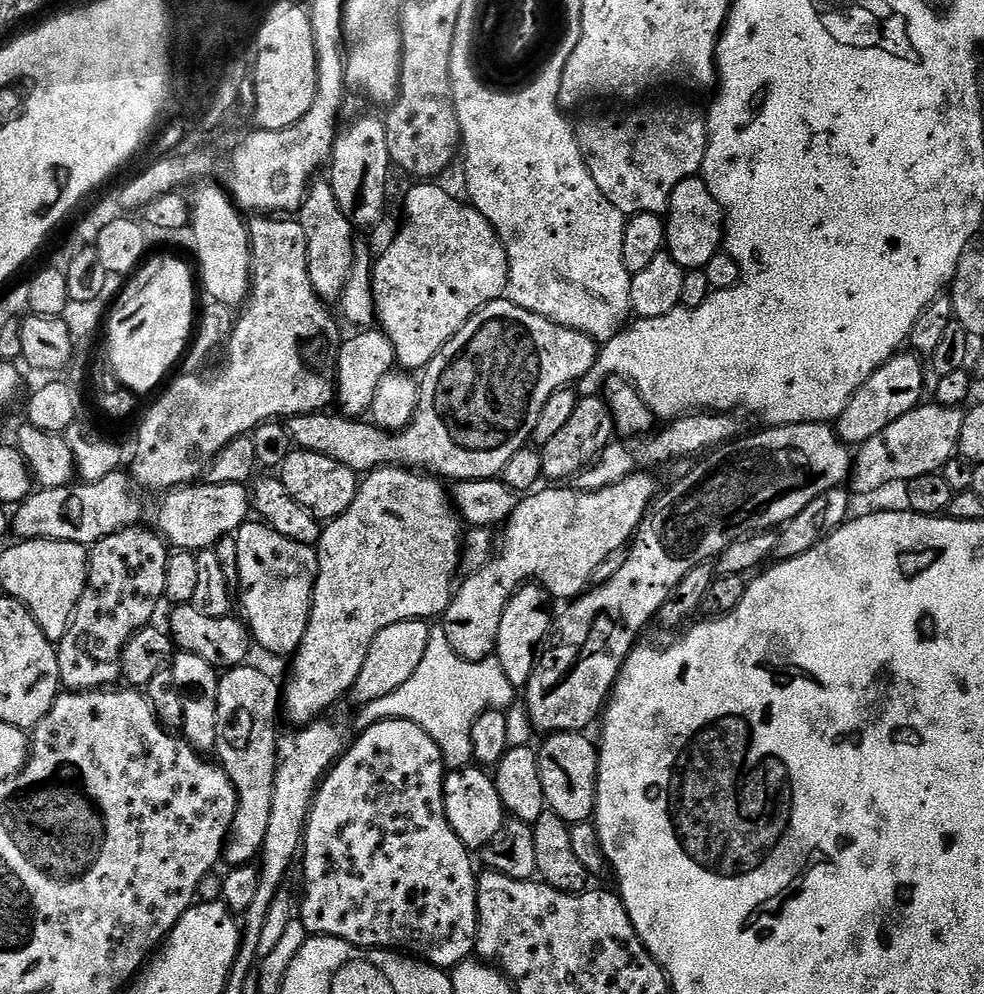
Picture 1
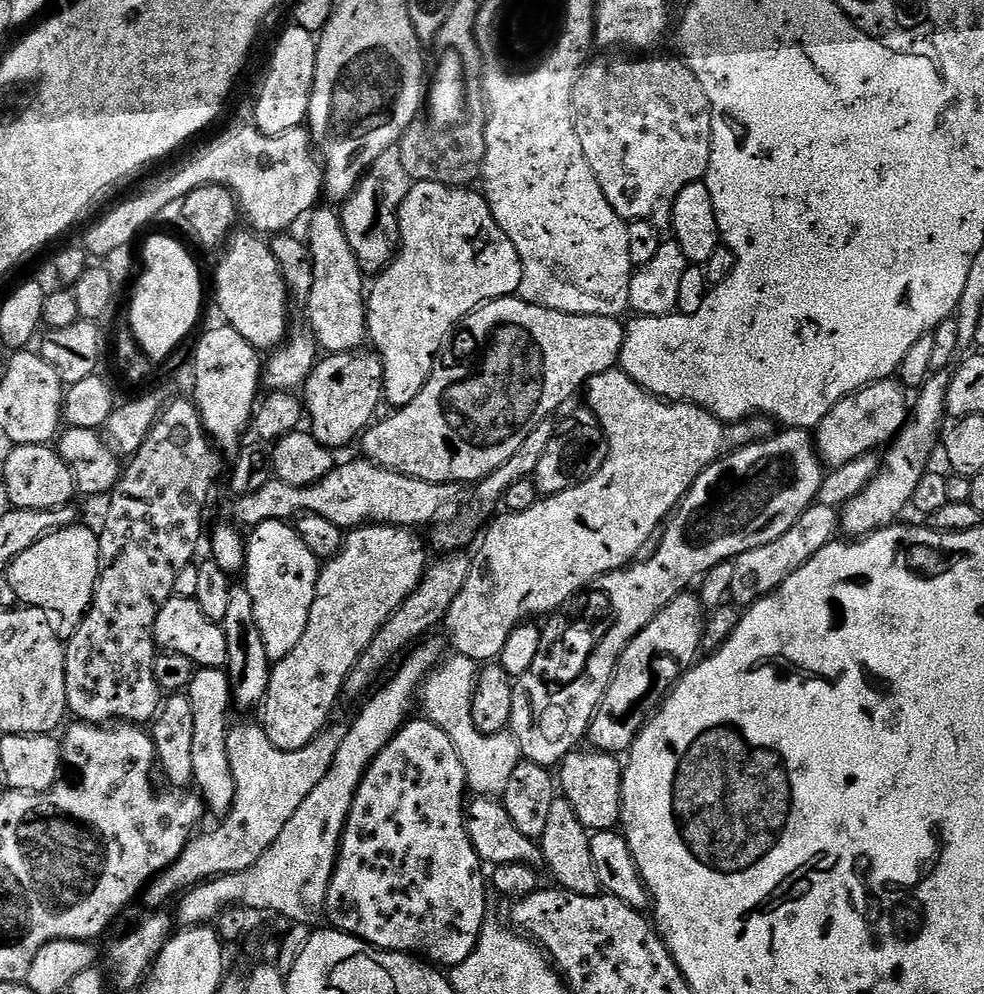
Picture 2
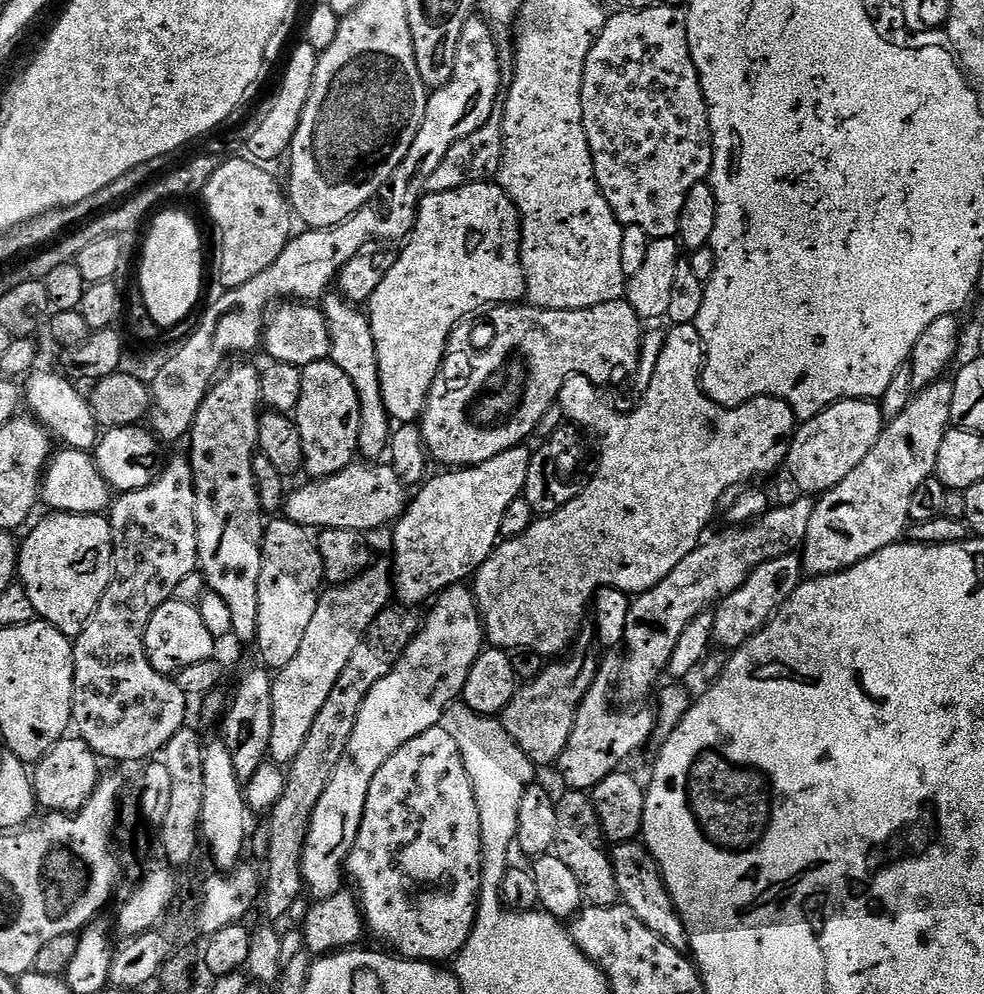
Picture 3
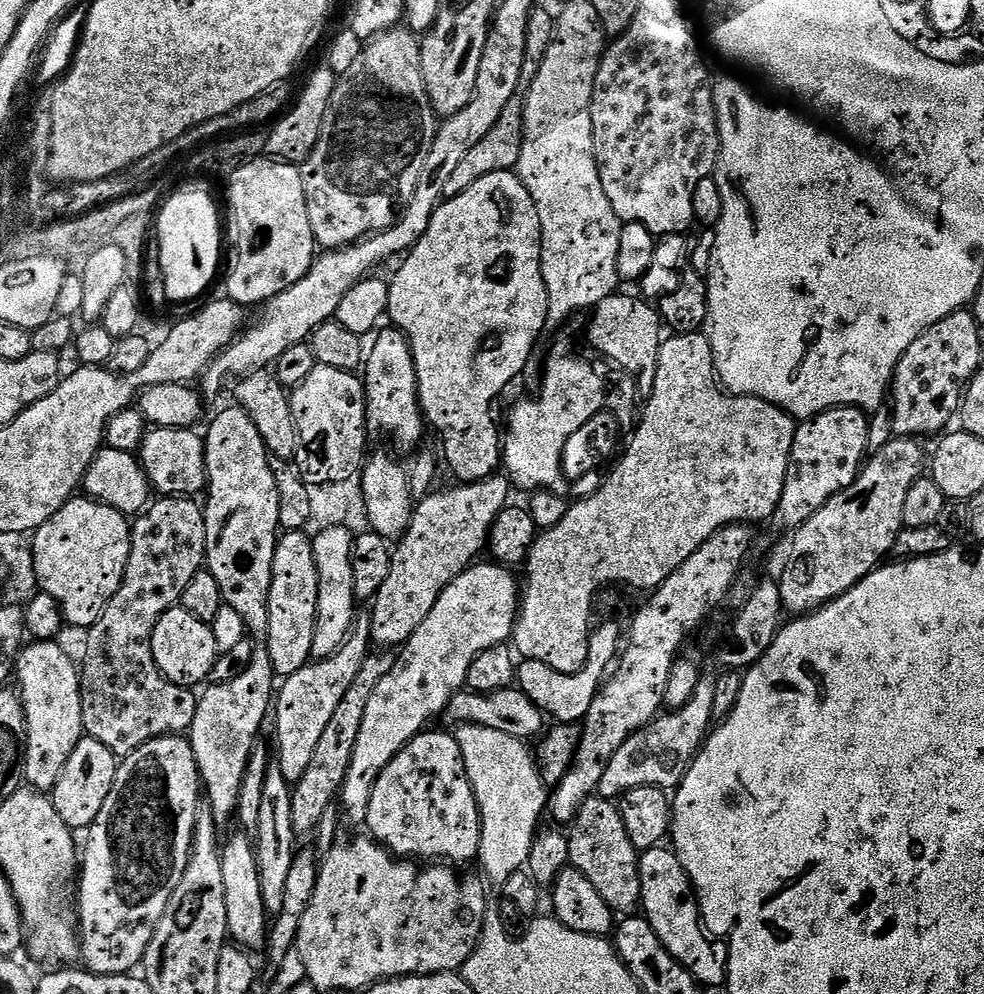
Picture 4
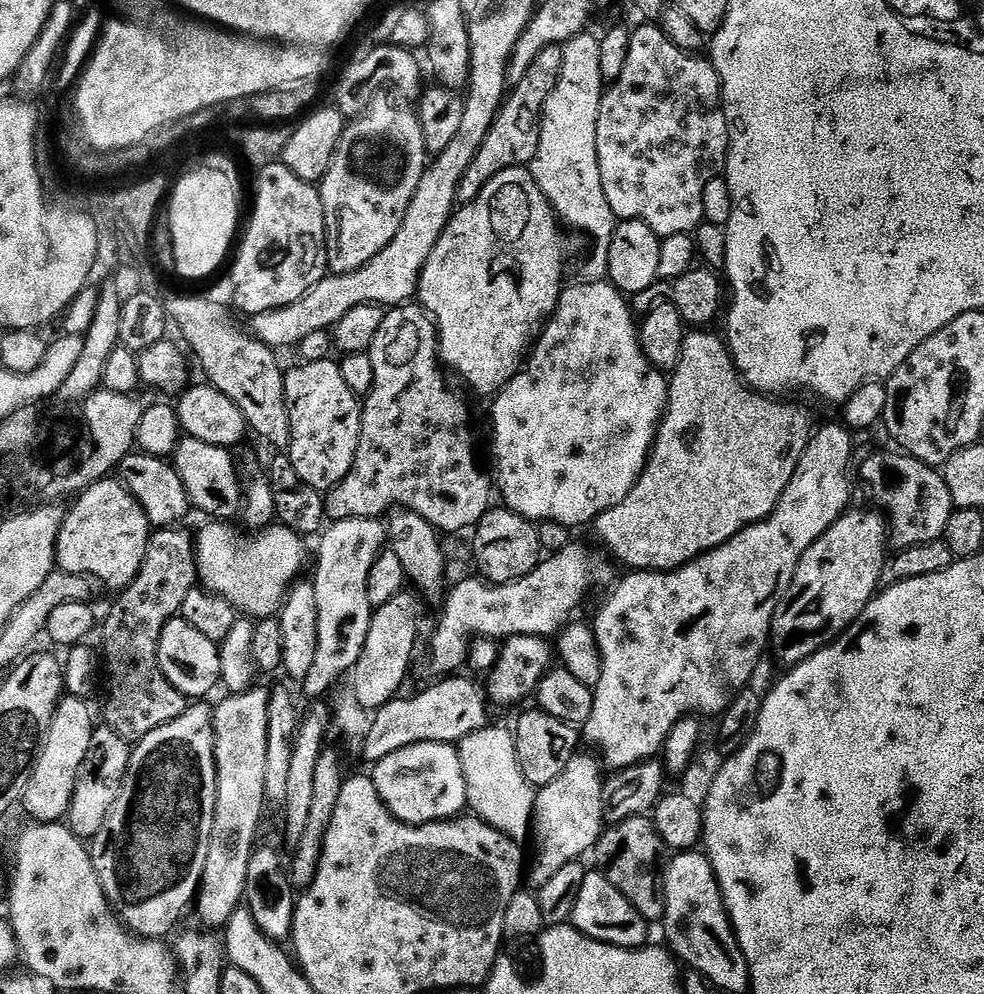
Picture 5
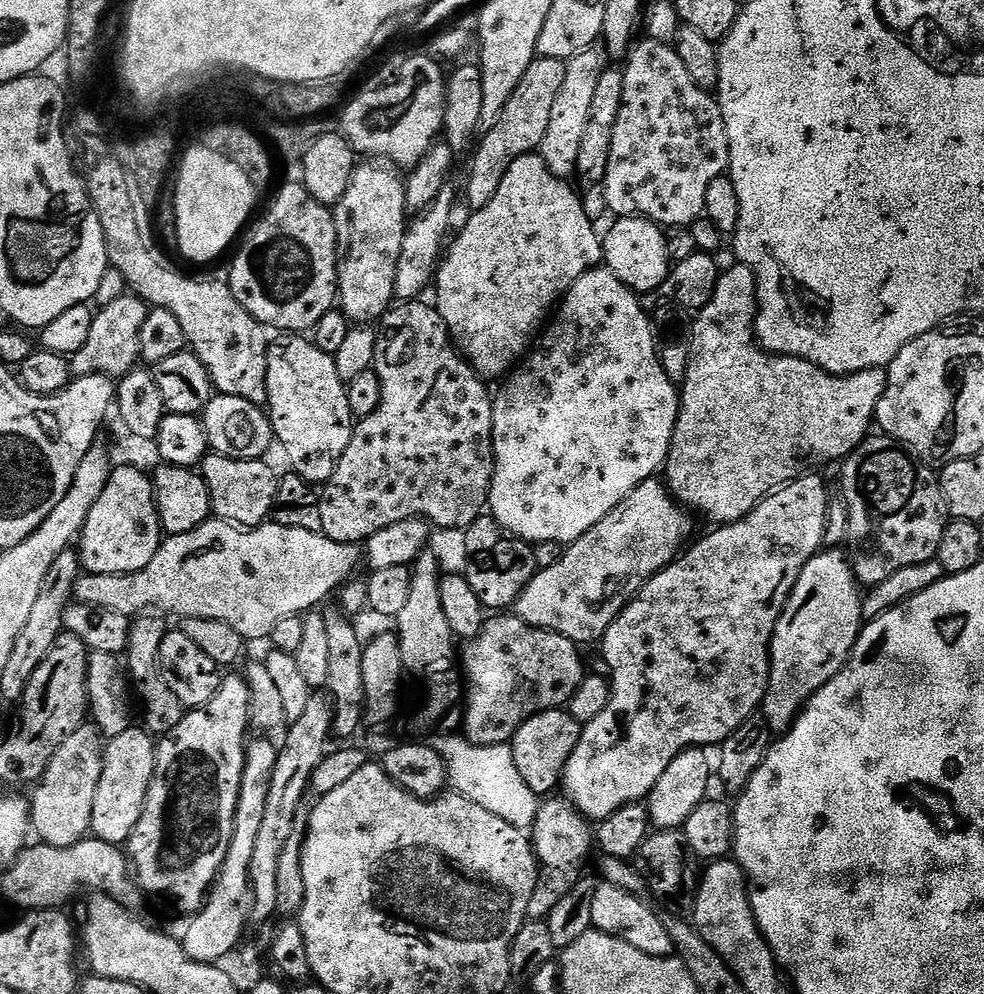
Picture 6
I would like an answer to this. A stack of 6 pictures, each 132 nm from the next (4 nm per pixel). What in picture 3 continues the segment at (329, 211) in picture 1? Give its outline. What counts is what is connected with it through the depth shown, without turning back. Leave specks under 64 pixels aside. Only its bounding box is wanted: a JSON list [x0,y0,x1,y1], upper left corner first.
[322,290,394,462]

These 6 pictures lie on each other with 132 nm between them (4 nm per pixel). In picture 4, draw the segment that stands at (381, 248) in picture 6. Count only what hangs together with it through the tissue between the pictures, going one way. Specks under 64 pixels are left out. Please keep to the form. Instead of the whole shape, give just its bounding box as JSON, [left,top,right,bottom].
[299,26,438,249]

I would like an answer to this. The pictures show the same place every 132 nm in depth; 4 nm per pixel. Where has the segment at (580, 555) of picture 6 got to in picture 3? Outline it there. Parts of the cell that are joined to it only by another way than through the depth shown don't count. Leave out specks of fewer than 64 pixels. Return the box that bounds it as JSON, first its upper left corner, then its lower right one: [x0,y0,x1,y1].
[302,584,486,901]

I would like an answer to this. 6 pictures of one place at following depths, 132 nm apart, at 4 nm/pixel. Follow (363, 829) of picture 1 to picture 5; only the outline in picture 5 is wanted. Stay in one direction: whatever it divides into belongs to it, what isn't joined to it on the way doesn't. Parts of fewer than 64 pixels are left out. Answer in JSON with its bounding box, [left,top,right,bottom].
[370,742,469,824]

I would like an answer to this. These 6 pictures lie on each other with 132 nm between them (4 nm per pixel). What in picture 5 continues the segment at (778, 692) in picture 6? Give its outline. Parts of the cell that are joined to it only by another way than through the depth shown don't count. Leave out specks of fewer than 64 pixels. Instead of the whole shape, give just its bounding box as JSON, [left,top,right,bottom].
[770,511,886,665]

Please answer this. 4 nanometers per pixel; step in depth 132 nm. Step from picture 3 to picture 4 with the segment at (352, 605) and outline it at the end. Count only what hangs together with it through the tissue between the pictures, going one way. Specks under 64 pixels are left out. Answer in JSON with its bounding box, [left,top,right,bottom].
[274,618,372,785]

